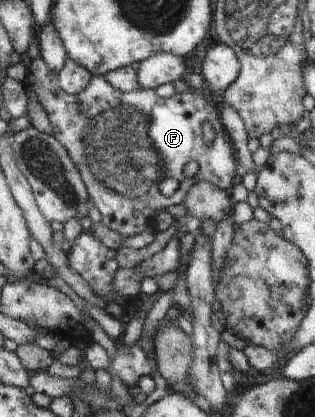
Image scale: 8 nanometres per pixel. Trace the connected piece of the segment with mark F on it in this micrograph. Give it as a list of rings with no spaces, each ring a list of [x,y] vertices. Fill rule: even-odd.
[[[41,59],[31,60],[22,83],[27,93],[35,93],[39,105],[47,113],[52,135],[67,149],[74,161],[93,205],[102,215],[102,222],[123,239],[137,235],[149,226],[155,229],[156,209],[181,204],[194,183],[205,180],[223,191],[230,191],[238,181],[235,173],[236,153],[230,137],[215,109],[196,91],[190,89],[168,98],[159,97],[154,89],[141,87],[130,92],[120,92],[111,87],[103,76],[93,75],[89,85],[81,93],[68,94],[60,86],[58,73],[51,71]],[[205,121],[209,121],[213,129],[219,131],[219,157],[213,157],[217,155],[217,151],[213,153],[212,143],[203,142],[202,129]],[[191,160],[197,161],[199,169],[194,176],[188,177],[185,176],[183,167]]]

